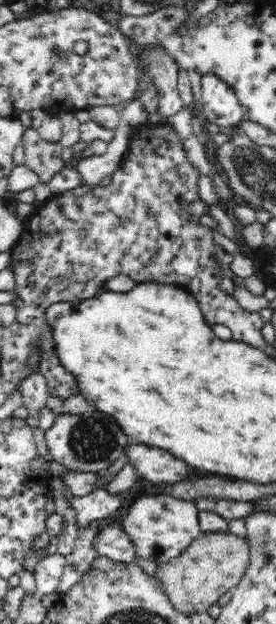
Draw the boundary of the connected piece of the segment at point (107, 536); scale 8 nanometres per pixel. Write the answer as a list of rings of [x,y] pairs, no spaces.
[[[115,523],[106,524],[95,537],[95,549],[99,556],[108,557],[117,563],[136,565],[138,555],[128,535]]]

